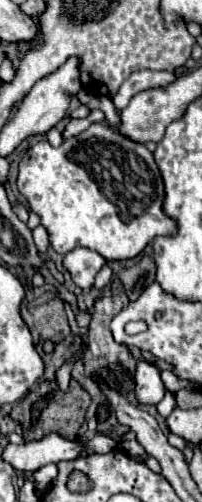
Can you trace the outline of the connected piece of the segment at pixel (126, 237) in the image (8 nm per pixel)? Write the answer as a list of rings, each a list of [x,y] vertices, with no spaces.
[[[107,122],[91,124],[85,132],[63,140],[61,146],[51,146],[47,140],[33,144],[19,162],[19,192],[27,198],[31,212],[41,218],[41,226],[49,234],[49,242],[57,254],[67,254],[77,246],[99,252],[105,260],[135,258],[155,236],[177,232],[177,224],[163,212],[163,178],[153,160],[153,154],[139,142],[123,138],[119,130]]]

